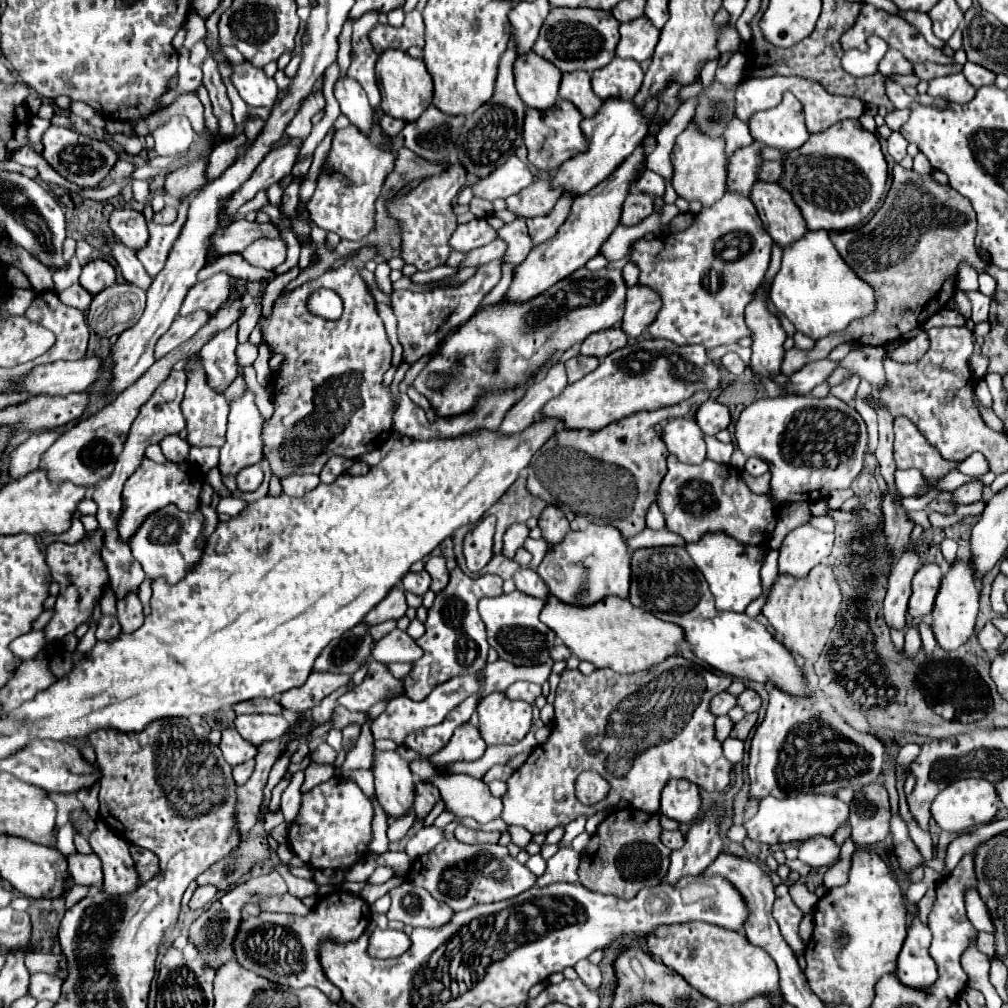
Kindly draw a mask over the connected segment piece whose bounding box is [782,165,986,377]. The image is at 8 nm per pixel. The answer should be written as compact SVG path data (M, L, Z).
M894 165L888 195L872 219L856 229L830 233L834 247L838 245L840 257L874 289L878 309L870 317L852 321L842 333L830 333L818 339L814 349L804 351L792 347L784 355L782 373L790 377L806 363L828 357L830 351L844 341L884 345L922 325L924 319L934 315L954 295L956 267L960 261L968 261L978 273L984 271L986 263L976 253L974 235L976 215L966 197L956 193L950 185L936 183L932 175L920 175L912 169Z

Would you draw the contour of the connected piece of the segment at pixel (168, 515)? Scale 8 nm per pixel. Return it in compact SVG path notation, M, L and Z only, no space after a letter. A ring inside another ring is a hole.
M168 505L152 513L142 523L142 527L130 539L130 549L132 549L134 559L142 565L150 581L156 581L162 577L166 579L166 583L174 585L182 577L186 577L186 573L194 569L194 565L198 565L198 561L202 559L202 553L204 553L202 529L204 529L204 515L200 511L184 513L176 509L174 505Z

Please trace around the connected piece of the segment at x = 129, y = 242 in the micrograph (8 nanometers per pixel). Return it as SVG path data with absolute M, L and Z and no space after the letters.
M118 209L110 215L110 229L114 231L116 239L130 249L142 249L150 239L146 219L140 211L134 209Z

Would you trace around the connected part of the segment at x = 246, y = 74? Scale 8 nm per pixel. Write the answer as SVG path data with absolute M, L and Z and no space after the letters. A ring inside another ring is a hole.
M244 61L242 65L232 65L234 75L232 83L236 85L240 97L250 107L272 107L278 95L278 87L274 79L266 77L262 69Z

